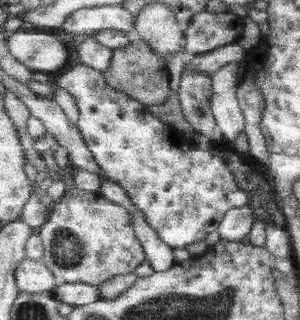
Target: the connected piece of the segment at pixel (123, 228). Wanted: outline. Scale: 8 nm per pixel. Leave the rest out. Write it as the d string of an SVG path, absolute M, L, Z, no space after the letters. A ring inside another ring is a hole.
M68 179L65 182L66 189L61 199L51 206L48 222L36 230L45 244L42 262L59 277L61 282L92 286L99 286L116 275L133 273L148 257L134 229L134 215L129 208L109 201L99 191L85 191L69 183Z

